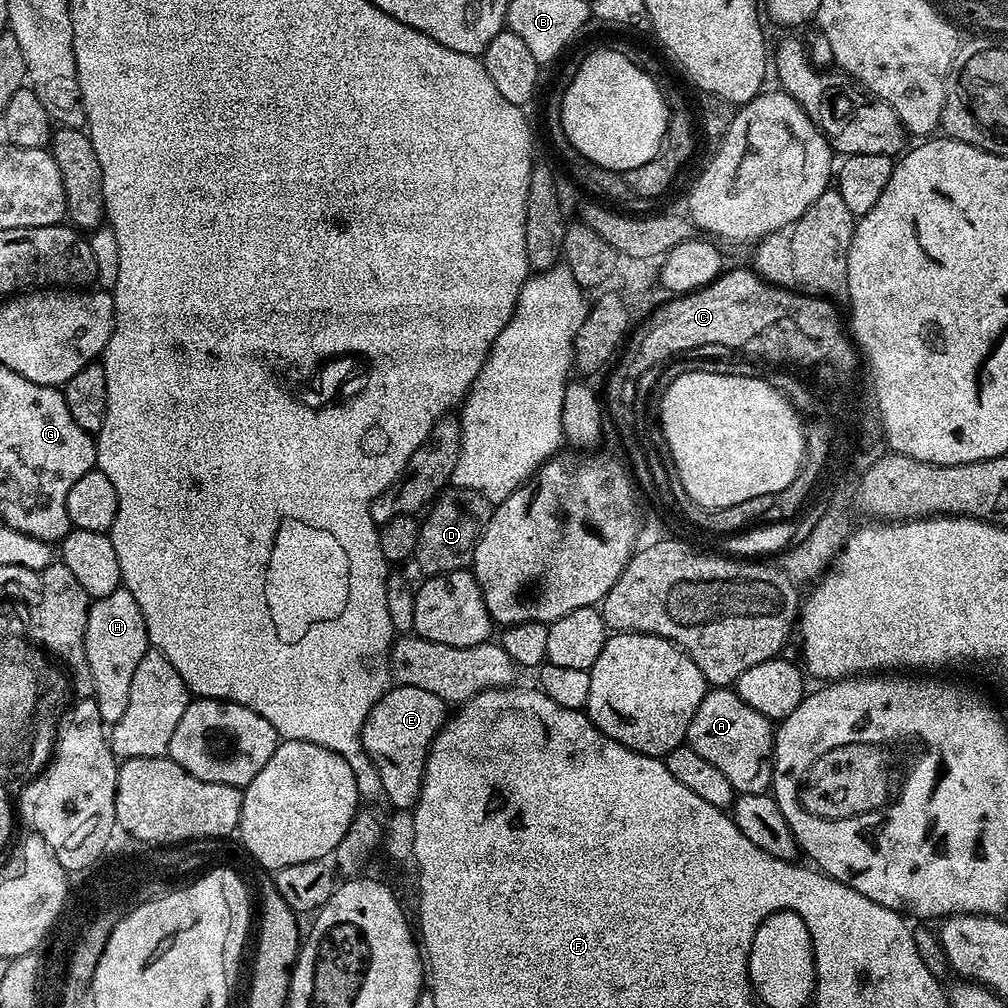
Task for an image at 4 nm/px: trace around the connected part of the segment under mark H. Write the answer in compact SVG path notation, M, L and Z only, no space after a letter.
M121 586L89 603L84 649L90 674L94 678L94 699L98 714L102 714L105 725L111 726L116 724L126 711L134 670L138 670L138 662L142 662L142 658L150 651L146 622L130 590Z

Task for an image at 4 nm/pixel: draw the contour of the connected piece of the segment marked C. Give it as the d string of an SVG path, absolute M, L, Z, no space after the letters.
M748 266L730 268L721 271L720 275L704 288L668 298L672 300L666 301L637 332L635 329L627 337L626 347L619 357L624 361L624 368L611 369L616 374L616 380L620 380L620 376L643 377L655 364L660 364L679 352L680 355L687 354L692 349L692 344L708 344L713 349L727 350L731 344L748 340L752 332L760 332L764 324L772 324L776 316L785 314L802 314L810 318L814 334L817 338L822 338L822 346L828 351L828 356L840 360L840 364L845 366L850 362L857 362L853 341L846 331L845 321L844 324L840 321L840 312L836 309L839 307L833 301L811 294L801 294L799 291L792 292L791 287L770 284Z

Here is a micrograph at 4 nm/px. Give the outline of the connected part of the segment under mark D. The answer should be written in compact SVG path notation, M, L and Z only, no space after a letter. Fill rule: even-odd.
M449 487L432 501L422 523L419 525L414 563L424 571L425 577L443 572L458 572L467 569L472 562L478 539L478 525L488 523L489 501L469 488ZM476 520L478 522L476 528Z

